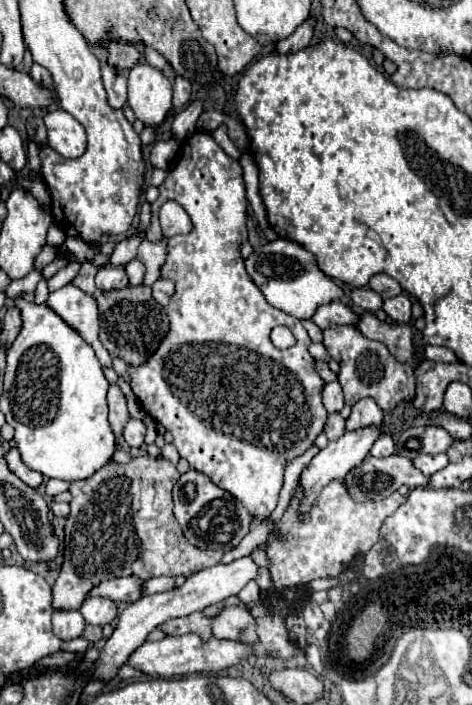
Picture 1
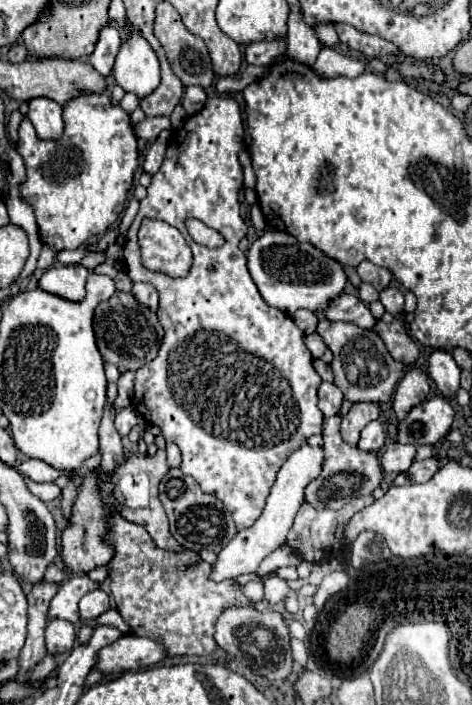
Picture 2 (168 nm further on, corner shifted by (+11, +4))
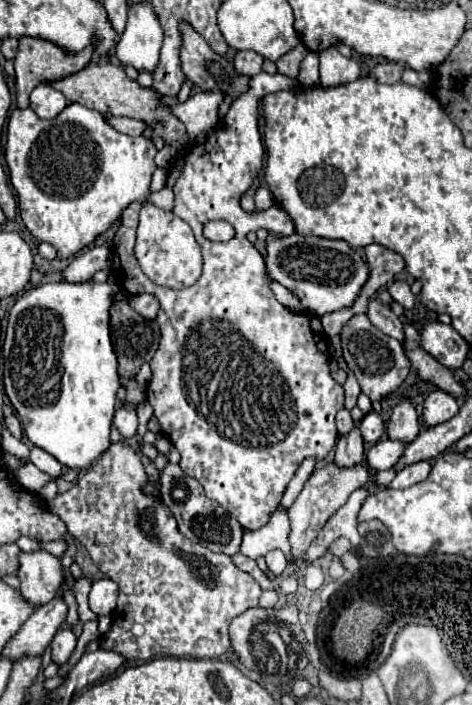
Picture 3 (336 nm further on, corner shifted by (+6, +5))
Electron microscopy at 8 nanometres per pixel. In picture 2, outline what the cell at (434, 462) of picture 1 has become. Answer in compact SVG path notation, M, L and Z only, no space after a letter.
M389 443L385 453L381 455L381 467L387 473L403 473L407 471L413 461L415 461L415 453L417 449L413 445L401 445L401 443Z

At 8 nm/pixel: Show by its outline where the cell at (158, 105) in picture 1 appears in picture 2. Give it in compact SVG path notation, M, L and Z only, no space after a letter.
M141 33L129 35L121 45L113 77L125 93L135 93L139 99L145 99L159 87L159 61Z

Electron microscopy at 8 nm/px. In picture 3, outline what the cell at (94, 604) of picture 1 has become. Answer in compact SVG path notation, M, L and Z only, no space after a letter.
M110 578L96 580L90 590L90 610L98 616L106 616L114 610L118 598L118 584Z

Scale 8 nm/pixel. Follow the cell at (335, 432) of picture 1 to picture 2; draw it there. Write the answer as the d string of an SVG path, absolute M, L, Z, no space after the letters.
M337 415L325 419L323 423L323 447L327 453L325 467L321 475L313 483L309 483L309 487L305 489L305 501L317 509L323 509L323 507L341 509L343 505L347 505L349 501L361 495L371 495L385 479L377 453L361 451L359 447L347 445L339 435L339 423L341 423L341 417Z

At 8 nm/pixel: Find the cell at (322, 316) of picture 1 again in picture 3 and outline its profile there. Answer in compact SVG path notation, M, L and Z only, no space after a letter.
M372 298L368 304L368 318L386 336L392 336L392 338L404 342L404 326L398 320L398 316L390 310L388 304L382 304L378 298Z

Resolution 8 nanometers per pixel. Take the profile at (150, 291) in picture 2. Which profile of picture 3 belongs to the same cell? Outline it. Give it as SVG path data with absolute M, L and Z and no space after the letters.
M138 294L138 296L130 296L130 306L144 318L154 320L158 314L158 300L152 294Z

